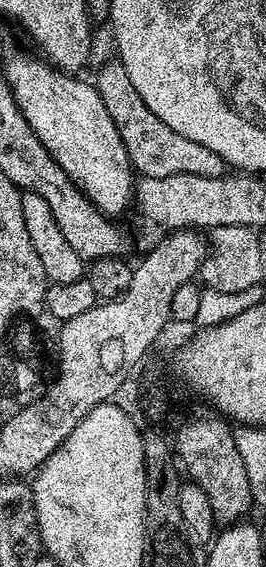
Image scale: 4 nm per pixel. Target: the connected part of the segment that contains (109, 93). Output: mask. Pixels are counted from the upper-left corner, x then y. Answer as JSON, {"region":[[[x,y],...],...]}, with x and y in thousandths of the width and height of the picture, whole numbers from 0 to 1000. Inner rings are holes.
{"region":[[[451,109],[398,113],[353,138],[353,152],[383,171],[383,185],[398,185],[398,199],[414,199],[444,228],[444,242],[459,242],[459,256],[474,256],[474,270],[500,296],[530,310],[654,312],[669,305],[729,305],[744,312],[846,310],[850,289],[835,277],[820,277],[820,270],[774,263],[774,256],[744,256],[744,249],[714,249],[654,235],[654,228],[639,228],[617,213],[594,213],[594,206],[549,192],[549,178],[534,178],[519,157],[504,157]]]}

